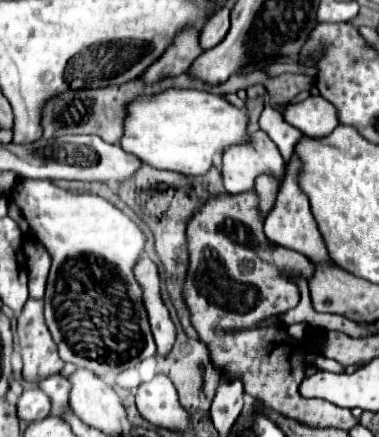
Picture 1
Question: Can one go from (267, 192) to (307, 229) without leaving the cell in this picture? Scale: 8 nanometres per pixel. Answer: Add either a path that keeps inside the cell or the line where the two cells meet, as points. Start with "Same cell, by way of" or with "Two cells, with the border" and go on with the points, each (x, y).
Two cells, with the border (264, 221), (275, 207), (284, 182), (284, 176)

